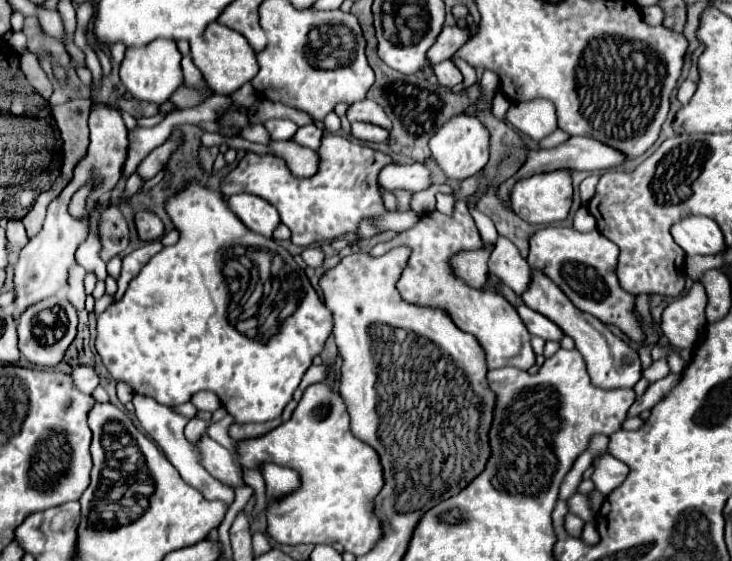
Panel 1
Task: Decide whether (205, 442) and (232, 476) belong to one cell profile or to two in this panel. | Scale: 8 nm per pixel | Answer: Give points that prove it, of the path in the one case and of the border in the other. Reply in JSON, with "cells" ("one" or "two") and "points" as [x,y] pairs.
{"cells":"one","points":[[220,460]]}

